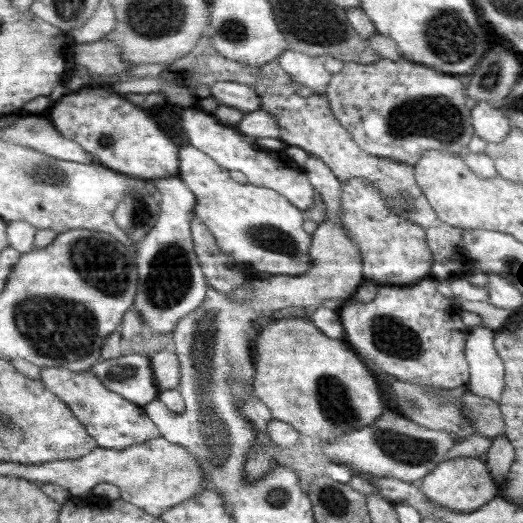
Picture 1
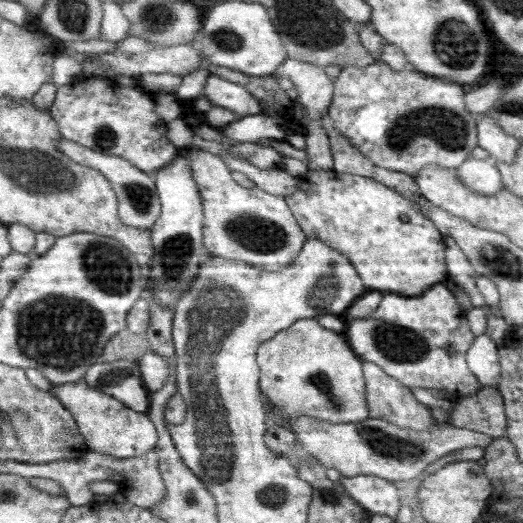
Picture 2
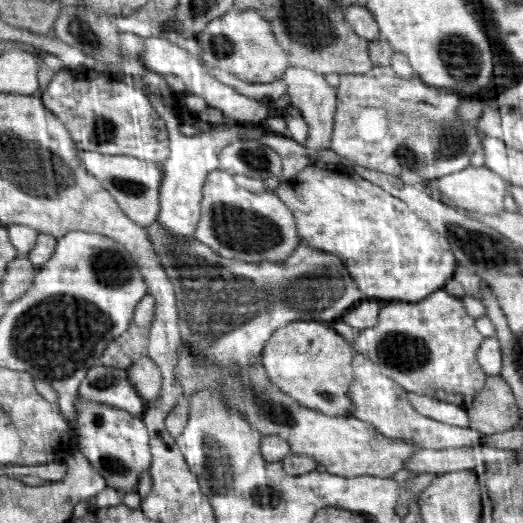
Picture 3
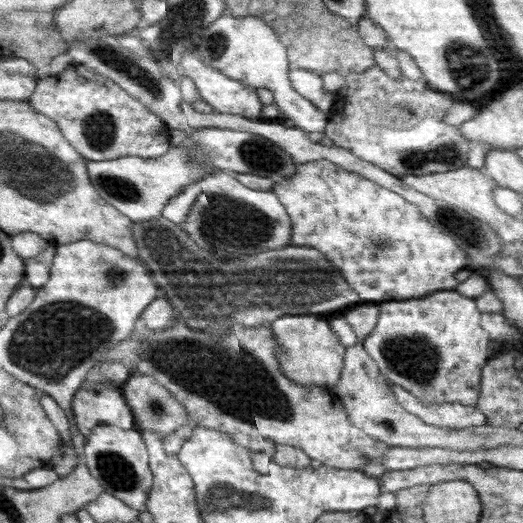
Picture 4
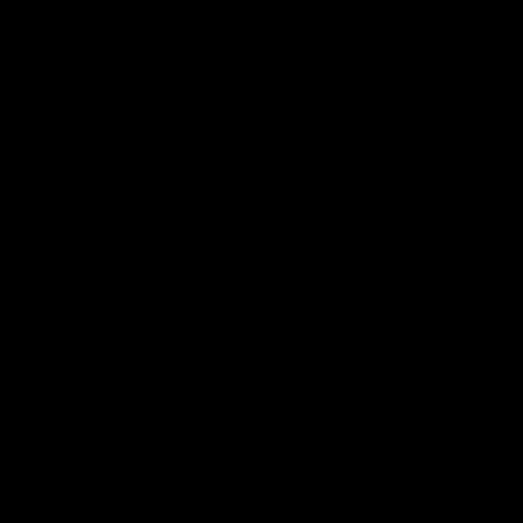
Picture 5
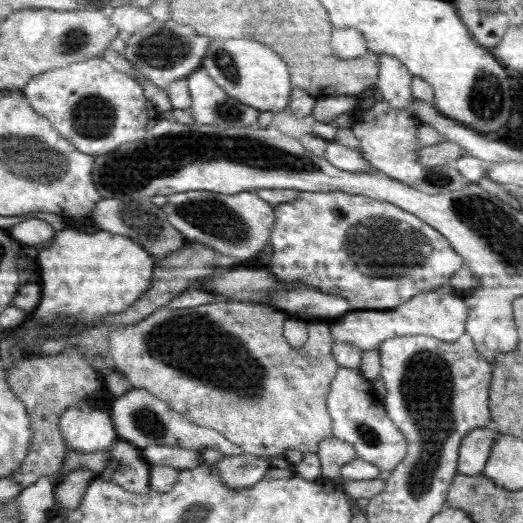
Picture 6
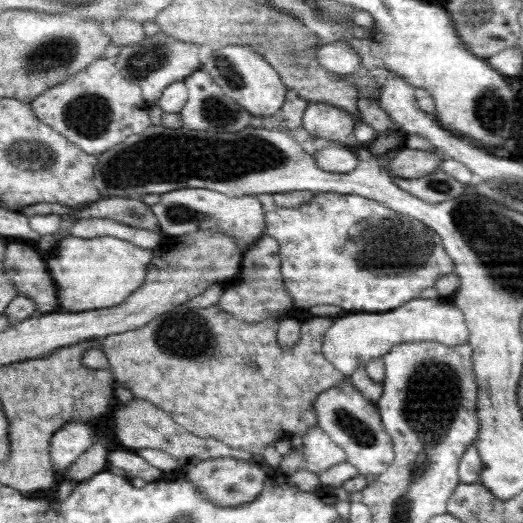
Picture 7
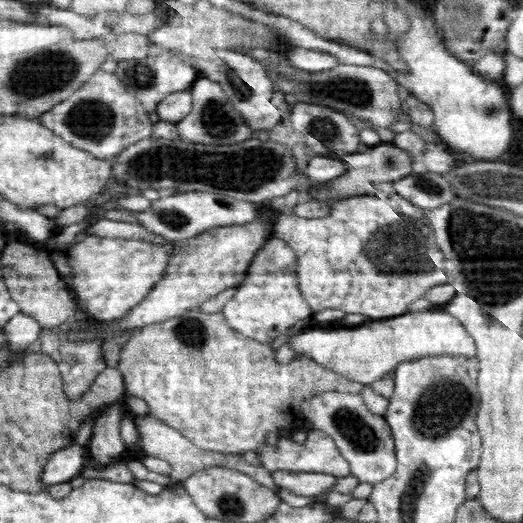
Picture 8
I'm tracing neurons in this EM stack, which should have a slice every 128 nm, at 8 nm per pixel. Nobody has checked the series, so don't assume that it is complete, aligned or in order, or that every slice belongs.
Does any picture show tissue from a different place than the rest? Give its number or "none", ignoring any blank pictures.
none

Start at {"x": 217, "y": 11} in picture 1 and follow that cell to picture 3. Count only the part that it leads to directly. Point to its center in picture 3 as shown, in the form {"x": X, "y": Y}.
{"x": 241, "y": 42}

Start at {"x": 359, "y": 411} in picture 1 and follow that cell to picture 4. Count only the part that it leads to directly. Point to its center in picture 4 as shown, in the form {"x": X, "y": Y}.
{"x": 309, "y": 353}

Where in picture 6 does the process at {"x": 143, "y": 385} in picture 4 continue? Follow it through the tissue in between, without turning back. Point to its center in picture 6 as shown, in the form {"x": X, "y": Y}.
{"x": 140, "y": 417}

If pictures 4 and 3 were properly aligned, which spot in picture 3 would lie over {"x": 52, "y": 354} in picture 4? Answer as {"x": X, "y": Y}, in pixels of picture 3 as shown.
{"x": 51, "y": 348}

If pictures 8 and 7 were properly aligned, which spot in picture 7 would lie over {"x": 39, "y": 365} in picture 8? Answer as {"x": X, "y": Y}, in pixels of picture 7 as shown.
{"x": 32, "y": 359}

